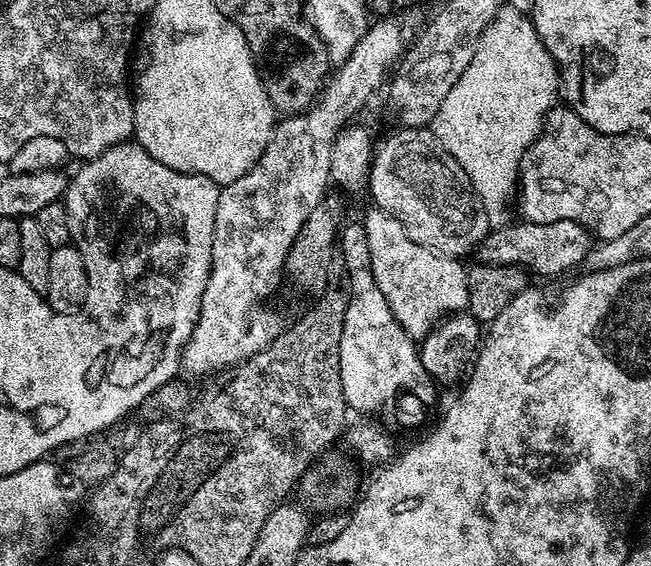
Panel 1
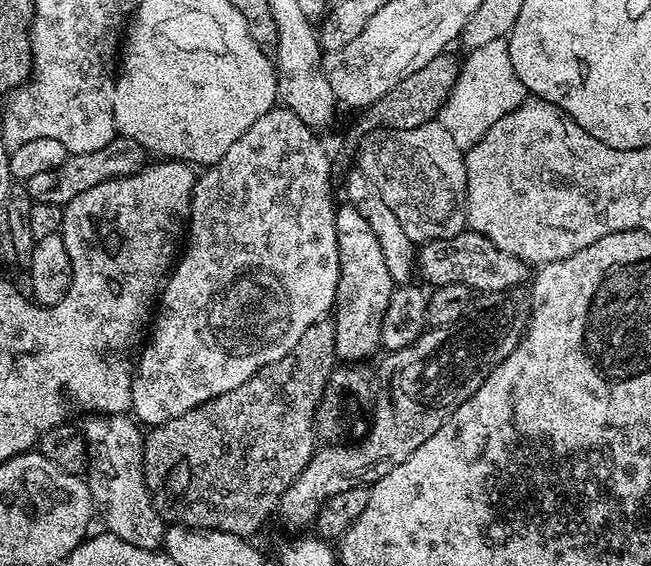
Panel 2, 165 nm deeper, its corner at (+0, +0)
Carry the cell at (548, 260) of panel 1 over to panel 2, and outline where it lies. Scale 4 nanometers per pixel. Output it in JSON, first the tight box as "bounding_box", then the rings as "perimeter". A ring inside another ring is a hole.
{"bounding_box":[418,230,530,294],"perimeter":[[[471,230],[454,234],[454,238],[423,241],[418,248],[418,272],[429,280],[429,285],[465,284],[480,294],[519,288],[530,276],[529,265],[524,261],[514,258],[514,254],[506,254],[490,238]]]}

